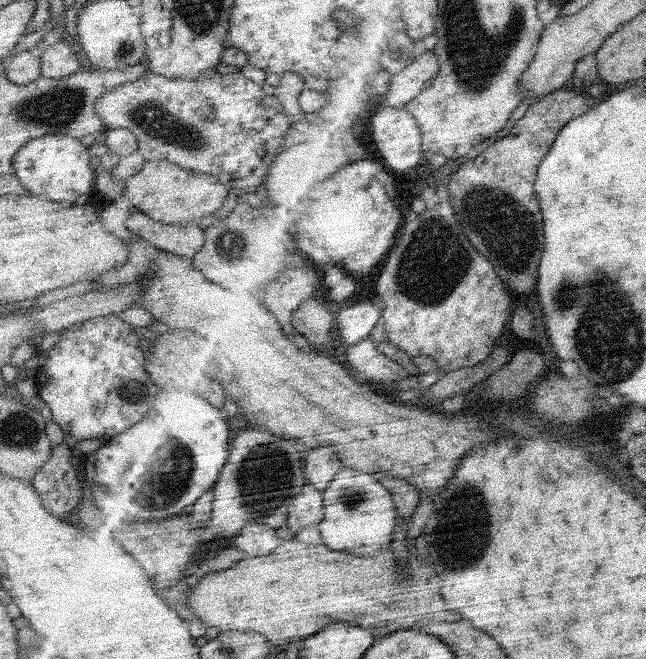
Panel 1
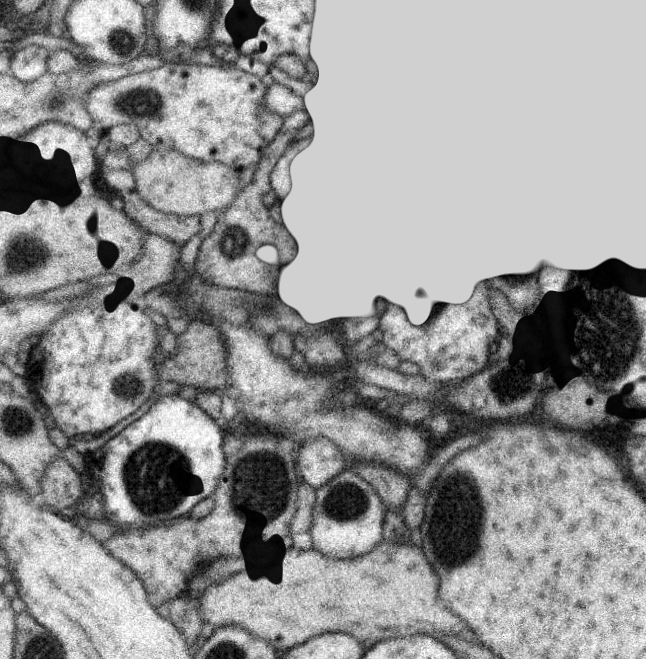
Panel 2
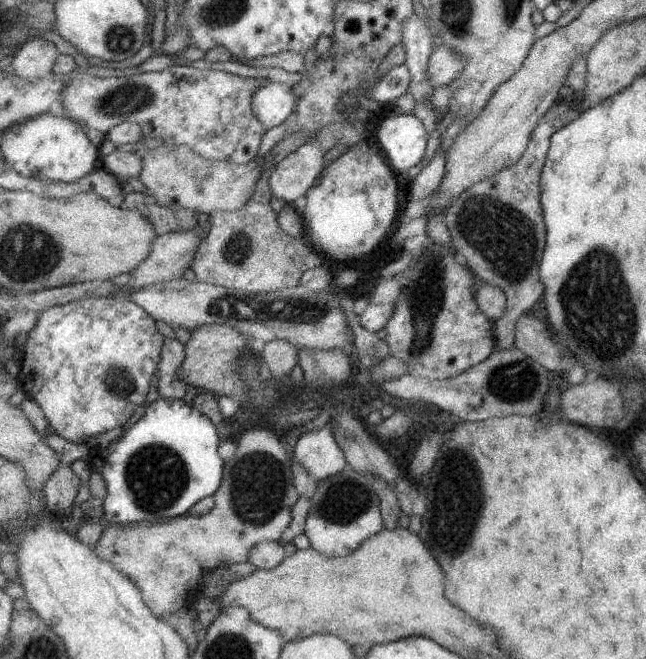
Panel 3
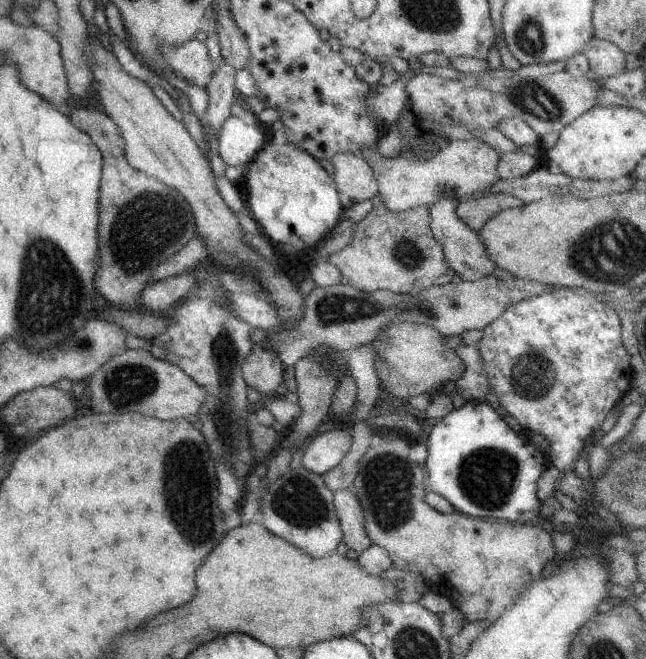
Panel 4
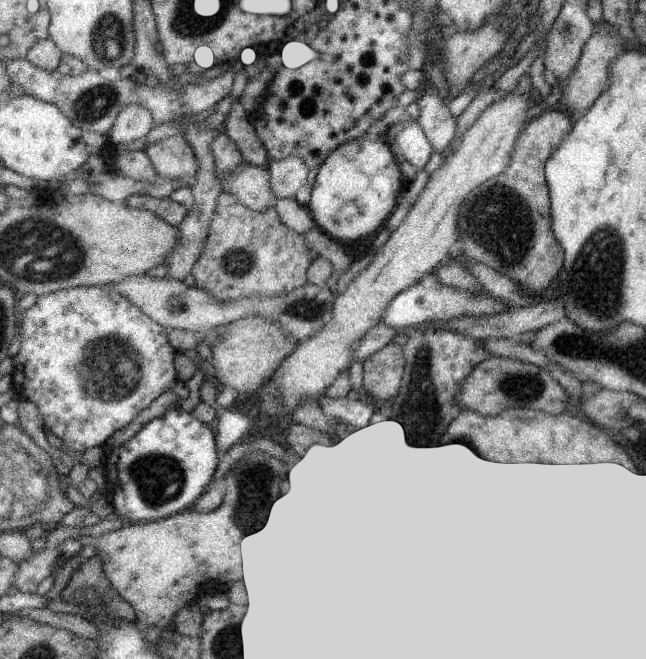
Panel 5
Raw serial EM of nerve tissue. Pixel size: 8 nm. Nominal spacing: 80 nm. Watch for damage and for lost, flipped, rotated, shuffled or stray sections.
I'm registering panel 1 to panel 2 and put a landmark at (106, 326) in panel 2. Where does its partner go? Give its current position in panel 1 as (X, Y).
(103, 333)

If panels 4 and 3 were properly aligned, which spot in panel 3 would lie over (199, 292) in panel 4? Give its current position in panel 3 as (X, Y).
(446, 292)

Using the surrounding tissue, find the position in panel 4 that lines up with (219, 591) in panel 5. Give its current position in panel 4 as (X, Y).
(426, 591)

